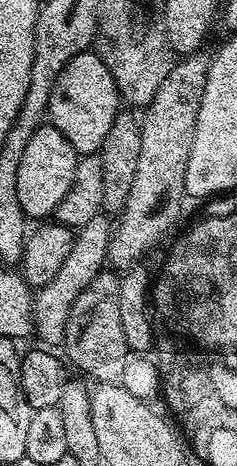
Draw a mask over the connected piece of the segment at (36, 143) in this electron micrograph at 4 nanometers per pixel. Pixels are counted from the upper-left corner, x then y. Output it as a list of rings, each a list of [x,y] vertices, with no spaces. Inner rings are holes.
[[[41,125],[33,137],[29,137],[29,145],[25,145],[25,153],[21,153],[21,165],[17,165],[17,201],[21,201],[28,220],[43,221],[54,216],[57,205],[61,205],[65,193],[69,193],[69,185],[73,185],[73,173],[77,173],[80,158],[61,129]]]

